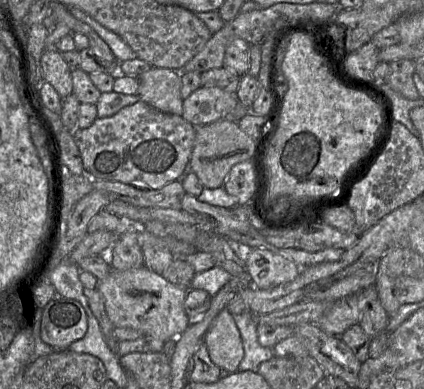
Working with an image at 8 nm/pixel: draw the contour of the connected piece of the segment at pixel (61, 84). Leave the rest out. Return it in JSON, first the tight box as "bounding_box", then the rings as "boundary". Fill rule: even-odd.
{"bounding_box":[41,50,72,99],"boundary":[[[45,50],[41,56],[42,75],[63,99],[72,94],[72,69],[62,57],[62,52]]]}

